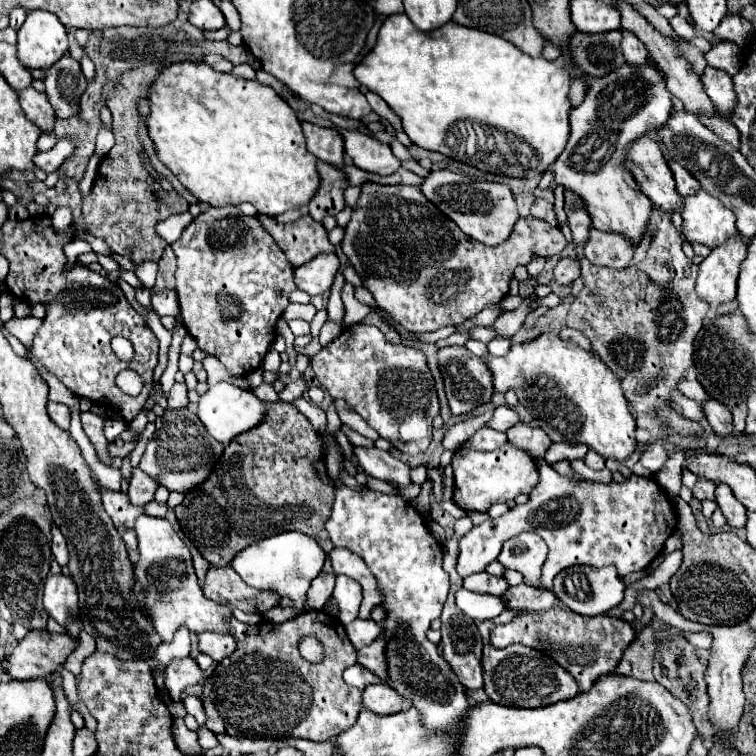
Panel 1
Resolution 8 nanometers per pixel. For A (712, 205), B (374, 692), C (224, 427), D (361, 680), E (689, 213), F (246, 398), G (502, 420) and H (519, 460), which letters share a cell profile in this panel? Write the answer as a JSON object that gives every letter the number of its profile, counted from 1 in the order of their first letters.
{"A":1,"B":2,"C":3,"D":4,"E":1,"F":3,"G":5,"H":6}

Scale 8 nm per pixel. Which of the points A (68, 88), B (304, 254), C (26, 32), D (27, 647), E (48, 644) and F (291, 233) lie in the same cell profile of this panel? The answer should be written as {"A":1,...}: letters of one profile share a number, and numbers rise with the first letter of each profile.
{"A":1,"B":2,"C":3,"D":4,"E":4,"F":2}

